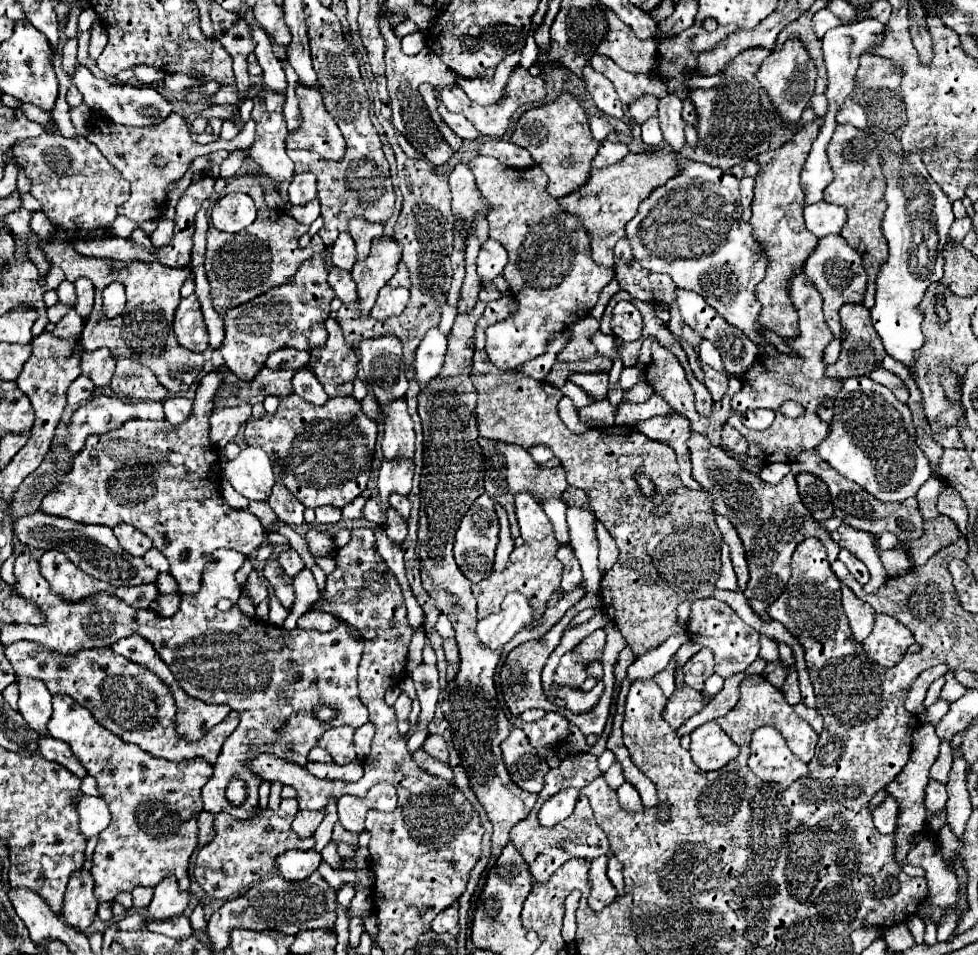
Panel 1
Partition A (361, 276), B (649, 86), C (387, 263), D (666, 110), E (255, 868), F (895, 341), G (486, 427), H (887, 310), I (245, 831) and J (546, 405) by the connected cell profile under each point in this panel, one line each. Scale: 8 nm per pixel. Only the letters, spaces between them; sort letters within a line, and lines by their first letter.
A C
B
D
E I
F H
G J

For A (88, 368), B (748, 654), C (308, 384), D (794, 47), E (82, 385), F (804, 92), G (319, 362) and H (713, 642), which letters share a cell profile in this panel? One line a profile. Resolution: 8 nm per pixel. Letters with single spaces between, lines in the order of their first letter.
A
B H
C
D F
E
G

